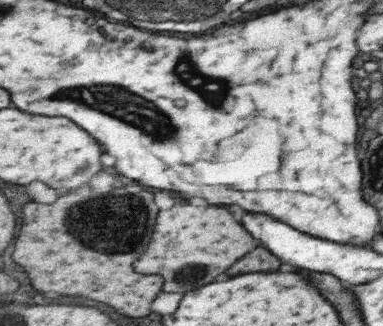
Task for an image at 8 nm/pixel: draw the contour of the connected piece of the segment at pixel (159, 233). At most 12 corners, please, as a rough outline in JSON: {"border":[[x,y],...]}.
{"border":[[224,207],[158,213],[134,263],[166,293],[212,283],[256,249]]}

